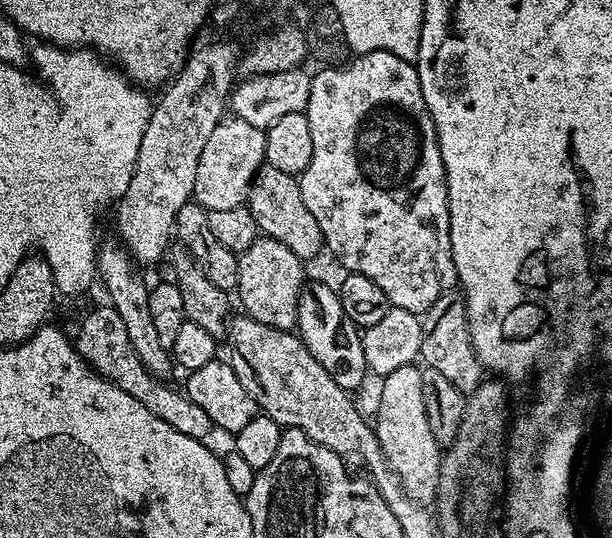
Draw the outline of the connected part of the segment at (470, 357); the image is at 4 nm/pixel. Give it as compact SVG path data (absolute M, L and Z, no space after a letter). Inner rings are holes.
M461 290L444 291L440 298L426 310L418 359L425 366L437 369L455 389L460 389L460 393L464 396L476 393L476 389L483 383L484 368L476 357L476 349L468 333L466 301L462 297Z

